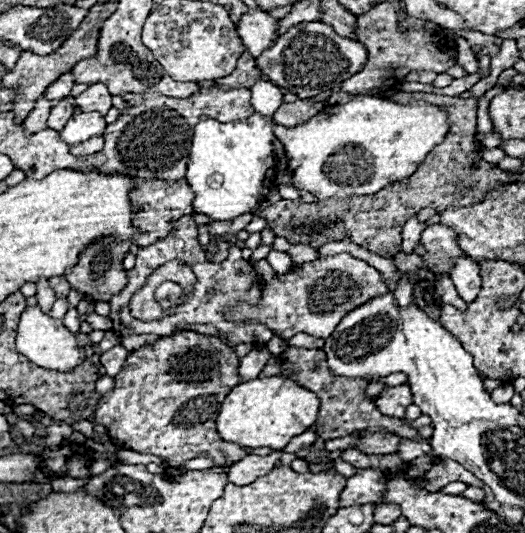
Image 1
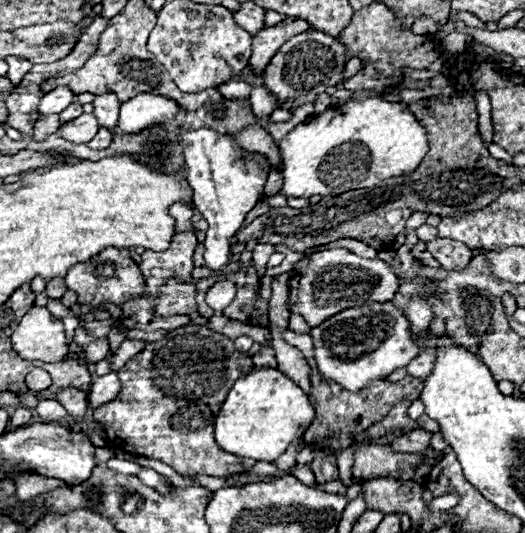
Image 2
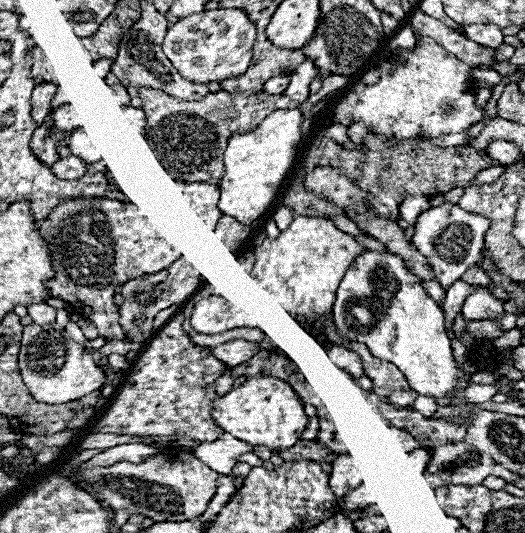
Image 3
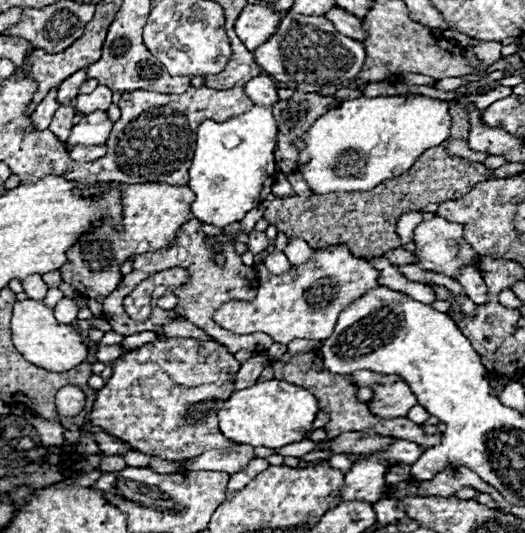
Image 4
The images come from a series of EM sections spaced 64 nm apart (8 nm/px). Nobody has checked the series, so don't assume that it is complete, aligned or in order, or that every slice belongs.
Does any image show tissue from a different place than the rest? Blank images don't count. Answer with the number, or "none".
none

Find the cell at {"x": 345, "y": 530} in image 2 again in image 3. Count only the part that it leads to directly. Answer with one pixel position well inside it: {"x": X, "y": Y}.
{"x": 348, "y": 472}

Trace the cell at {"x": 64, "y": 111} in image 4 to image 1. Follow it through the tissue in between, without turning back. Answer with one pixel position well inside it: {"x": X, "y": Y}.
{"x": 62, "y": 112}

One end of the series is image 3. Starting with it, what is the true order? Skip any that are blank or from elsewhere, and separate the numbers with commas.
3, 4, 1, 2

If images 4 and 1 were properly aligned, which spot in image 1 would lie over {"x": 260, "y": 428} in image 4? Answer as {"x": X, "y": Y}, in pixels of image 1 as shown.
{"x": 261, "y": 427}

